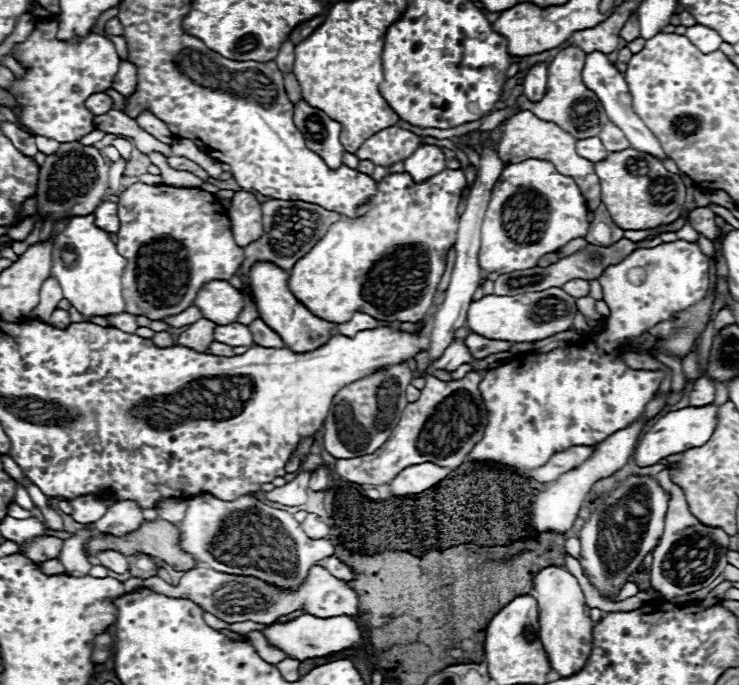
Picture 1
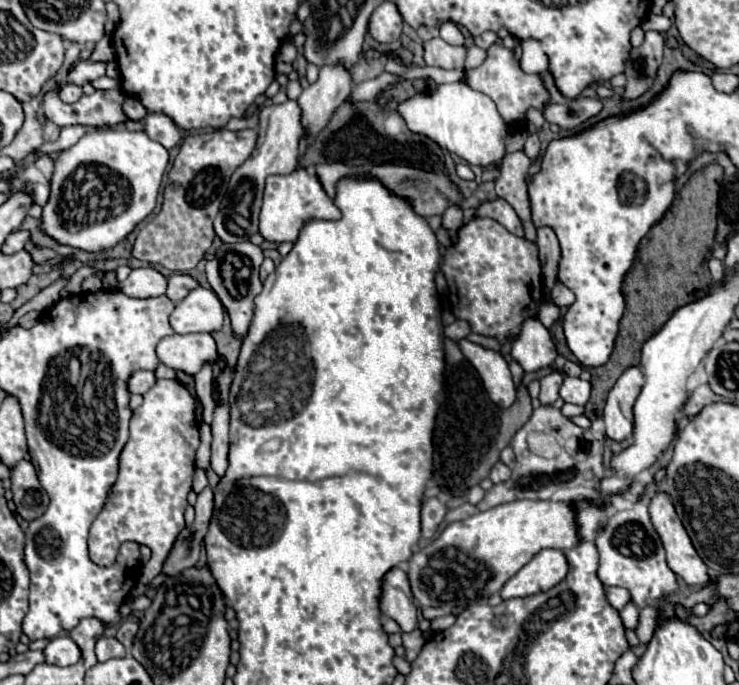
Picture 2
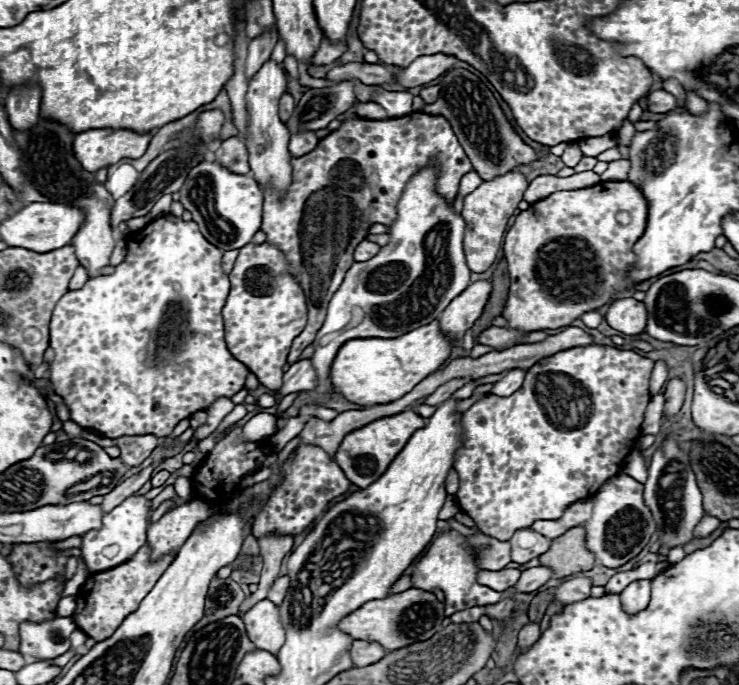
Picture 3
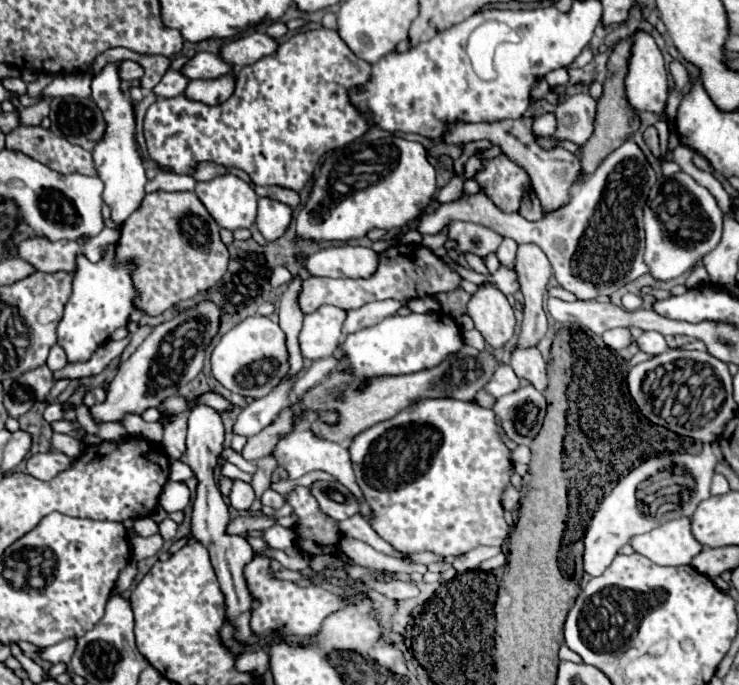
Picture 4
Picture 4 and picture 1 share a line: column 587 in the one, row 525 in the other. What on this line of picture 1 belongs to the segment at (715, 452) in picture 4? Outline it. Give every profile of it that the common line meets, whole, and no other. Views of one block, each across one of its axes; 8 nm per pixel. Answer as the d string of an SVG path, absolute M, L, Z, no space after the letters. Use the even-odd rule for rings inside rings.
M654 396L654 400L646 406L646 414L644 414L644 420L640 422L634 422L630 424L628 428L624 430L618 430L616 434L608 436L606 440L594 444L596 446L596 452L592 458L588 458L584 464L580 464L576 470L568 472L568 474L562 474L558 480L554 480L552 484L548 484L548 488L538 496L538 500L532 504L532 512L530 512L530 526L536 530L536 532L542 532L542 530L558 530L558 532L566 532L572 528L576 516L578 516L578 510L580 510L580 504L584 502L586 494L590 492L592 484L600 478L606 478L610 474L614 474L616 470L620 470L622 466L626 466L626 462L632 458L634 454L634 448L636 448L636 442L638 442L638 434L642 430L642 426L646 424L648 418L656 416L662 406L666 404L666 398L662 396Z

